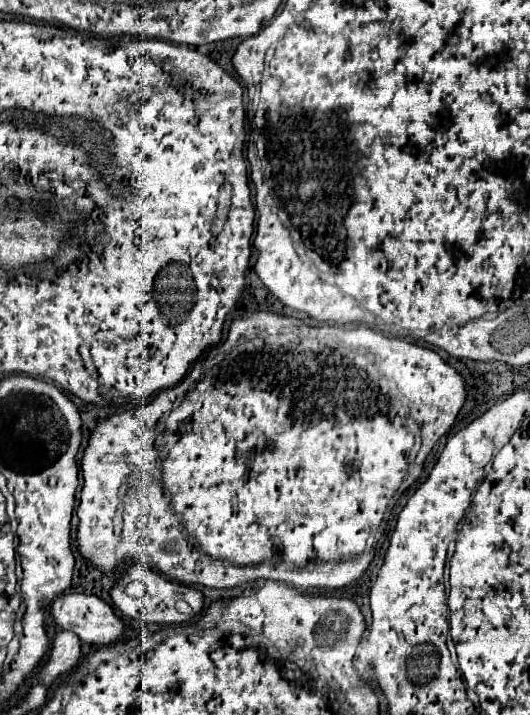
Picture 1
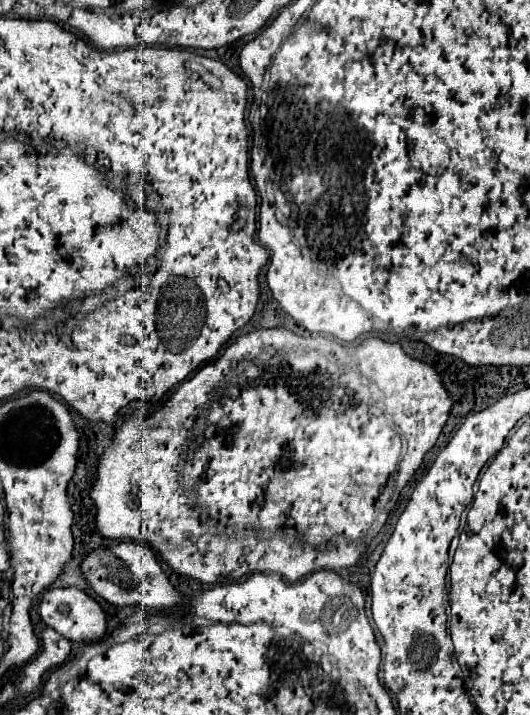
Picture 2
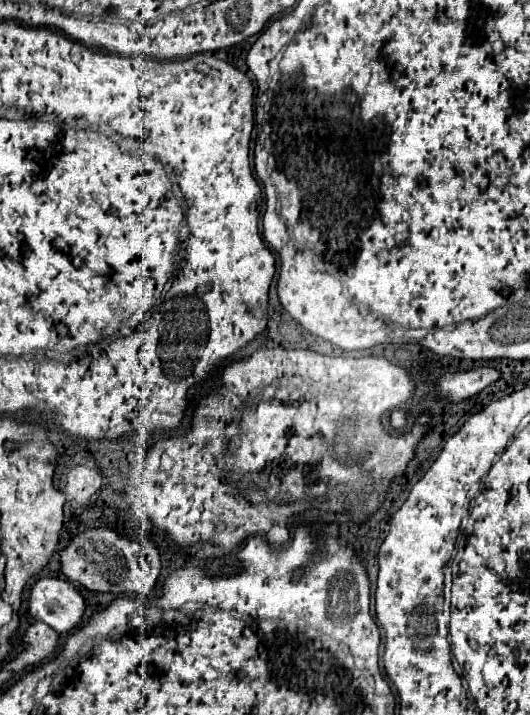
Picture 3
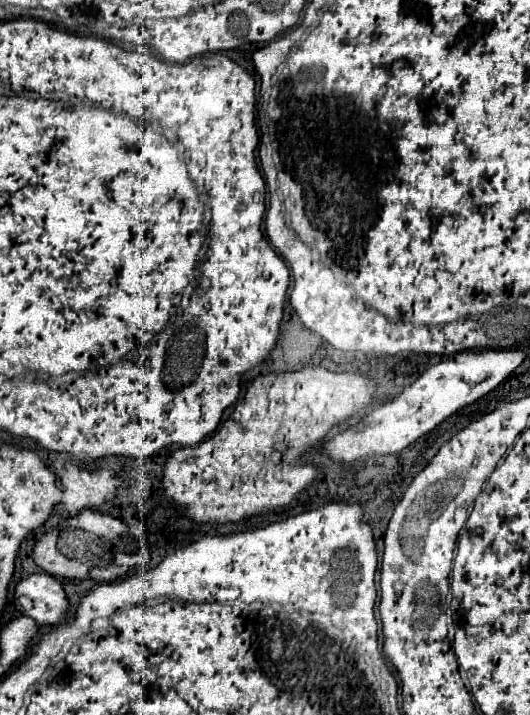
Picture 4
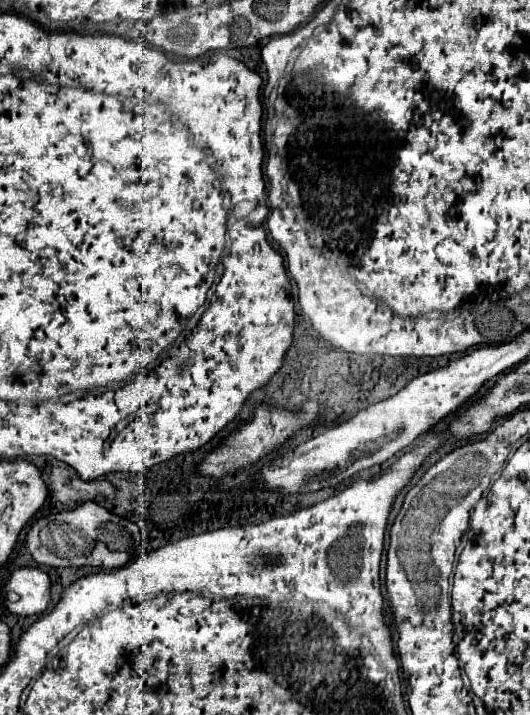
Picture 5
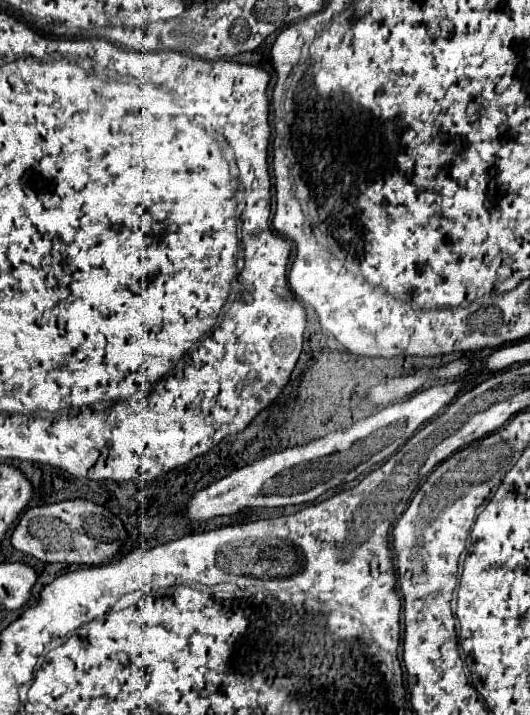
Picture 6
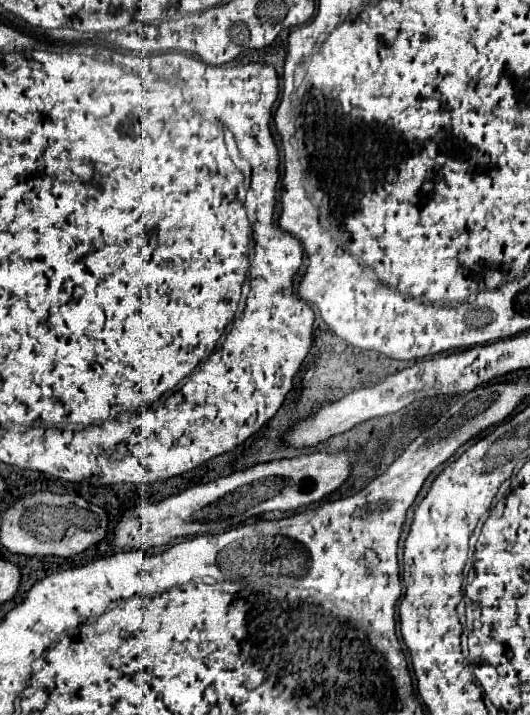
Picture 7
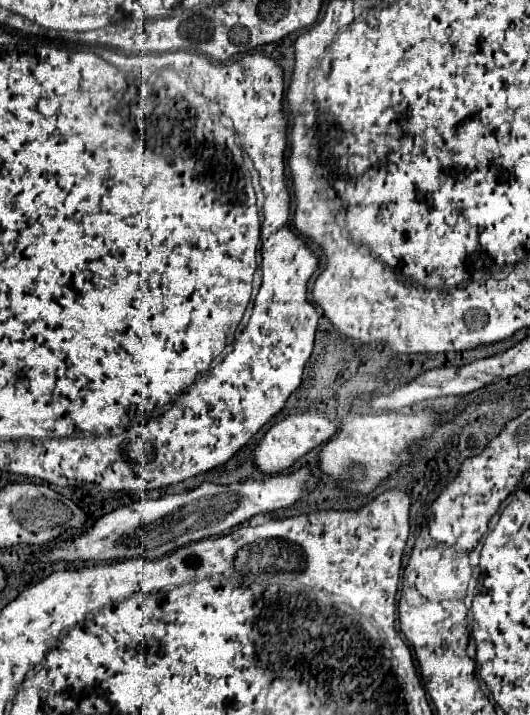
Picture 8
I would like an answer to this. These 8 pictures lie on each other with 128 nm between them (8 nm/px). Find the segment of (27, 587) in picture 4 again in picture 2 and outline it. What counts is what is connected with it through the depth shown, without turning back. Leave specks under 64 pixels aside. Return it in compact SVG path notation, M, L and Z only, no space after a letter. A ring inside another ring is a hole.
M50 588L42 594L42 600L38 604L38 614L46 622L46 626L54 628L58 634L62 634L68 640L78 642L96 642L106 632L106 616L100 608L100 604L90 598L80 588Z

